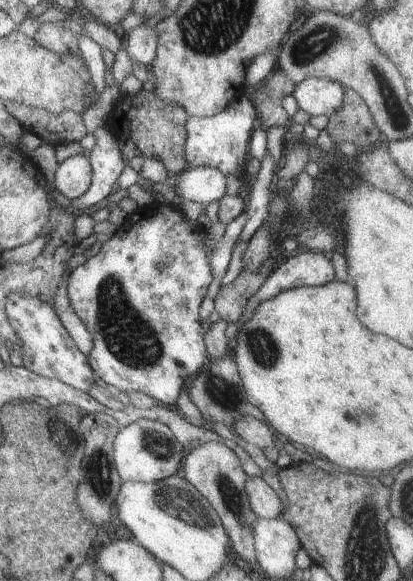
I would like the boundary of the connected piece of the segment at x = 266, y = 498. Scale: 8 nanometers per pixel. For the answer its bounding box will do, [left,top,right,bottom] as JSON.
[246,477,283,519]

